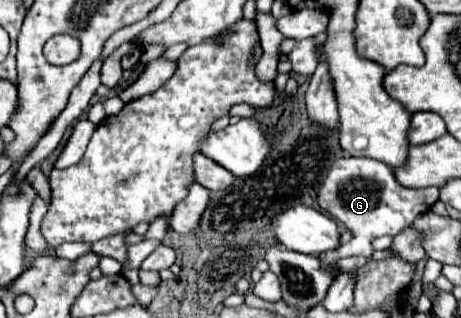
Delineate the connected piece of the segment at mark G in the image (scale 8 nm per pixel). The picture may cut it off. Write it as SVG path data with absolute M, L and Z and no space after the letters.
M341 157L329 169L325 181L317 191L317 203L323 211L327 211L333 219L337 219L345 229L351 231L353 239L333 253L321 253L321 269L325 273L337 273L335 265L345 257L371 257L373 255L373 239L381 235L397 235L403 227L411 225L421 213L427 213L435 201L439 199L439 189L423 187L423 189L407 189L397 183L393 177L393 169L389 165L381 165L381 161L369 161L363 157Z

